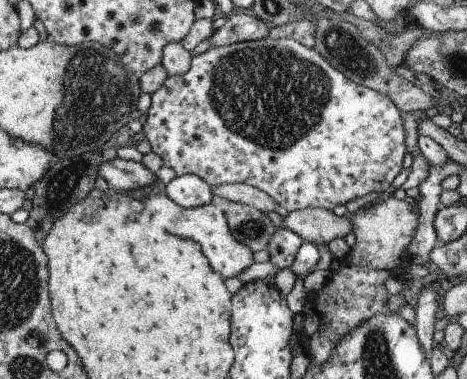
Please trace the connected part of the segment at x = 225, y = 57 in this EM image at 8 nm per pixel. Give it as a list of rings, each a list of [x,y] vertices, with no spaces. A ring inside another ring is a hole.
[[[268,35],[259,40],[237,42],[219,47],[209,47],[203,53],[191,58],[190,68],[181,75],[169,75],[151,94],[149,108],[143,120],[143,135],[153,153],[159,155],[161,163],[173,169],[176,176],[197,175],[210,187],[217,185],[243,184],[255,187],[267,193],[274,203],[291,213],[305,208],[321,208],[332,210],[351,199],[363,197],[367,193],[381,193],[391,187],[391,181],[401,171],[403,155],[405,155],[405,131],[403,131],[403,114],[391,103],[389,97],[377,93],[368,87],[353,83],[340,71],[333,69],[313,48],[305,47],[291,38],[272,39]]]

